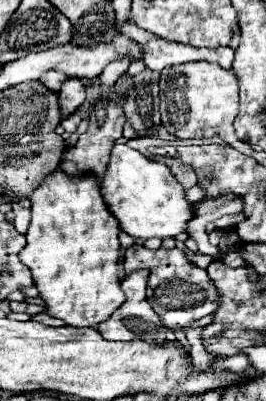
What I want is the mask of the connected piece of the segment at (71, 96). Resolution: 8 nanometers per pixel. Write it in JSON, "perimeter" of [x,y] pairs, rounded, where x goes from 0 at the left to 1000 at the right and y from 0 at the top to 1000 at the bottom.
{"perimeter":[[[252,195],[222,224],[222,239],[229,239],[229,269],[237,269],[237,284],[267,284],[282,279],[312,254],[320,254],[320,214],[305,200],[289,195]]]}

